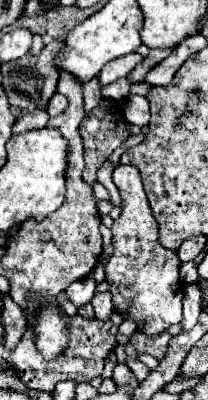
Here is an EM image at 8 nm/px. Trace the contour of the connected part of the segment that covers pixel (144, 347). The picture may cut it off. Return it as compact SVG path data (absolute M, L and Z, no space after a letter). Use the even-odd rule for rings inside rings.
M135 331L131 335L131 343L135 345L135 351L137 353L149 353L155 359L161 359L165 355L165 347L167 347L169 339L171 339L171 335L167 331L159 333L159 335L141 335L139 331Z

